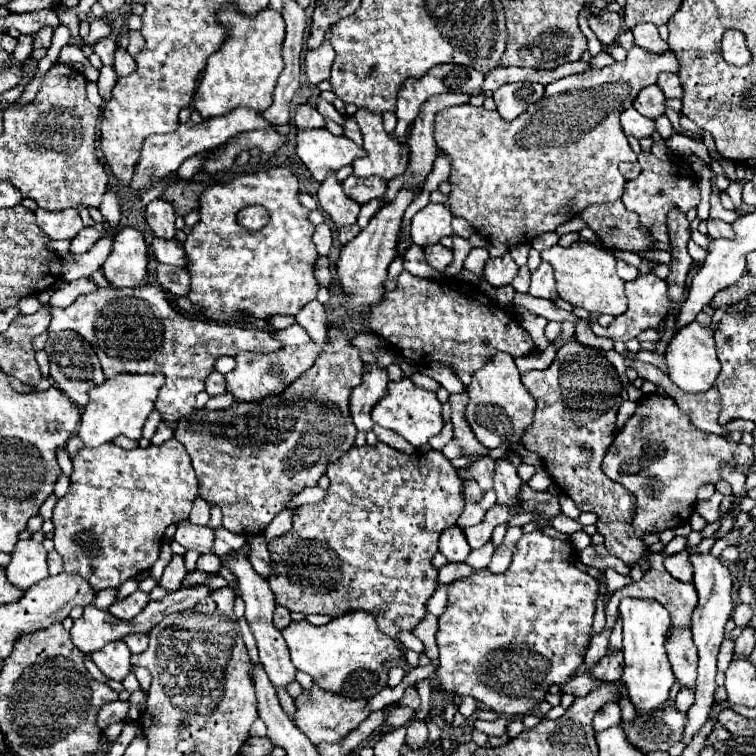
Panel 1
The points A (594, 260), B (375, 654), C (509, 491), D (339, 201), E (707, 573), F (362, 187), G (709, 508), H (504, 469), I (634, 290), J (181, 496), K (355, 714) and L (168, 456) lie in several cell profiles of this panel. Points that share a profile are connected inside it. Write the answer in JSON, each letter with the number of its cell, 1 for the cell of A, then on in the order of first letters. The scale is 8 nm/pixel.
{"A":1,"B":2,"C":3,"D":4,"E":5,"F":6,"G":7,"H":3,"I":8,"J":9,"K":10,"L":9}

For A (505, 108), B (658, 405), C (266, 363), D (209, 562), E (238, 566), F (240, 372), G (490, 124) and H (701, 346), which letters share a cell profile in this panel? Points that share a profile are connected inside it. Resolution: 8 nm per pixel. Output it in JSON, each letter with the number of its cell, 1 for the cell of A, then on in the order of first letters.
{"A":1,"B":2,"C":3,"D":4,"E":5,"F":3,"G":6,"H":7}

